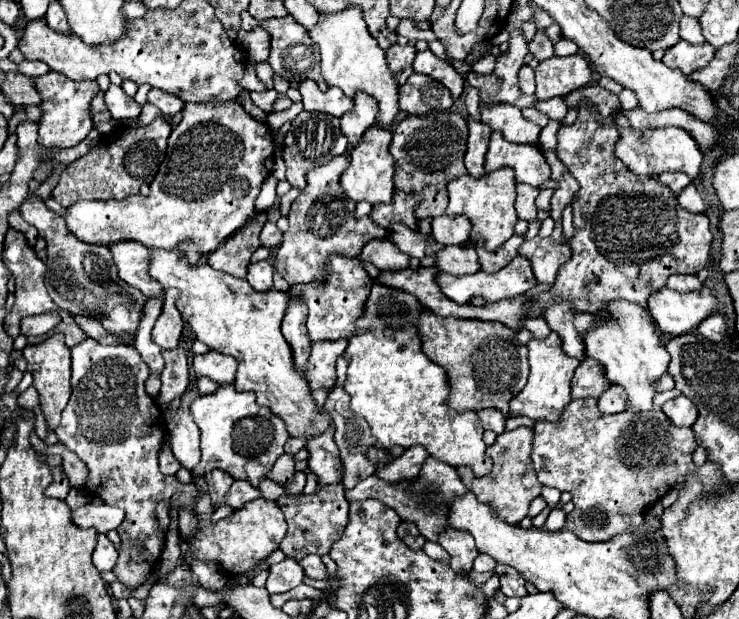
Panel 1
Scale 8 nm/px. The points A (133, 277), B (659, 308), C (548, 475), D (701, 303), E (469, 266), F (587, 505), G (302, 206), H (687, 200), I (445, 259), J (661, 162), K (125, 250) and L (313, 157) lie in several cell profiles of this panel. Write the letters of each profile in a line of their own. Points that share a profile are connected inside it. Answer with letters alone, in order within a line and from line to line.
A K
B D
C F
E I
G
H
J
L

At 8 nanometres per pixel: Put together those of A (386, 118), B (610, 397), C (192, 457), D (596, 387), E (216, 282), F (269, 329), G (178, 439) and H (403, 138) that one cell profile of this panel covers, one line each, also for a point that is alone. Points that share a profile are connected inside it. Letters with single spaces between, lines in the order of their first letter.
A
B
C G
D
E F
H

